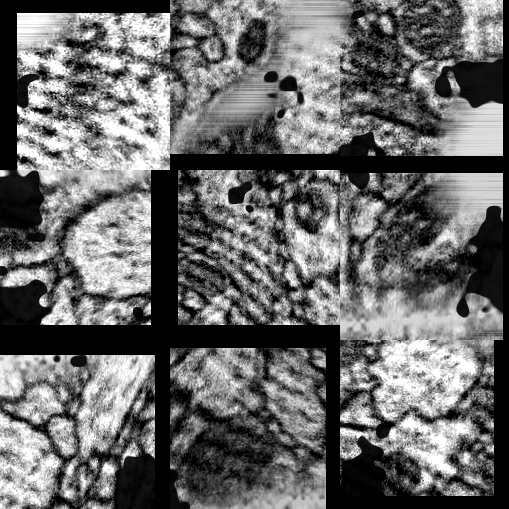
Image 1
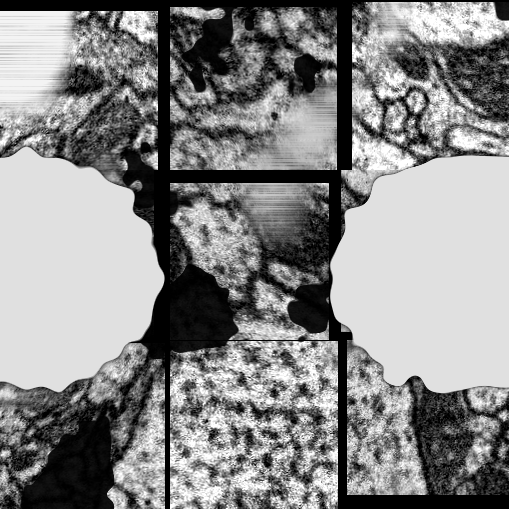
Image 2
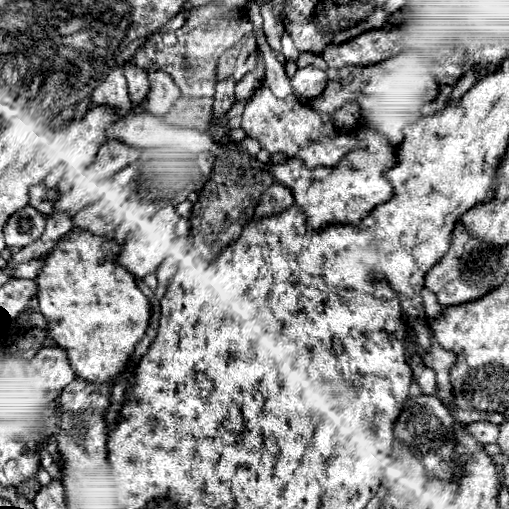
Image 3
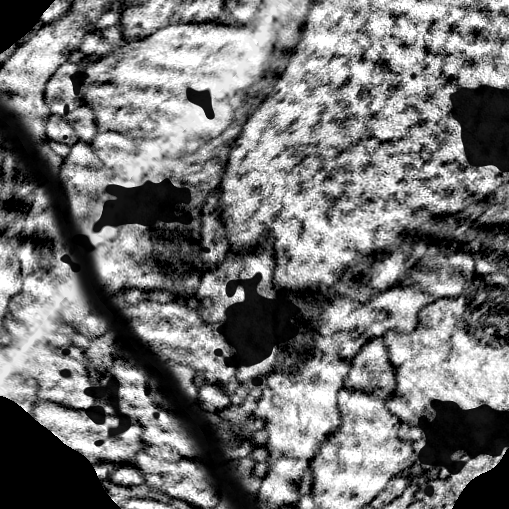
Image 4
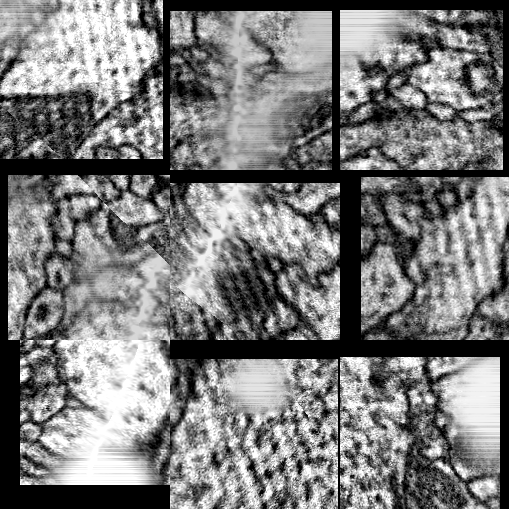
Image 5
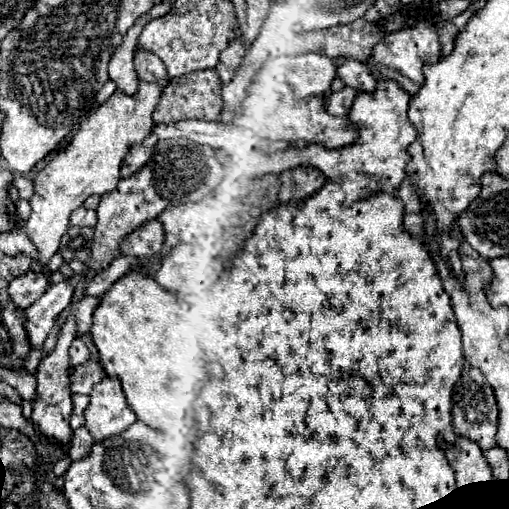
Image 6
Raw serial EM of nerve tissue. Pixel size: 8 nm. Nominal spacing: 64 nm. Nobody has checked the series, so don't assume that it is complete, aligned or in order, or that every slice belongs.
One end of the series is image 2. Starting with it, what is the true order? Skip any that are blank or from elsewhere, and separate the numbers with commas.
2, 1, 4, 5, 3, 6

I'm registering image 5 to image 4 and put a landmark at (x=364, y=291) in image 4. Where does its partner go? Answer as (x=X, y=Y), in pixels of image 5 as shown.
(x=395, y=390)

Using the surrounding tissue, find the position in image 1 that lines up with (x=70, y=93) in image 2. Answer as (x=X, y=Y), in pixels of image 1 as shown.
(x=234, y=252)

